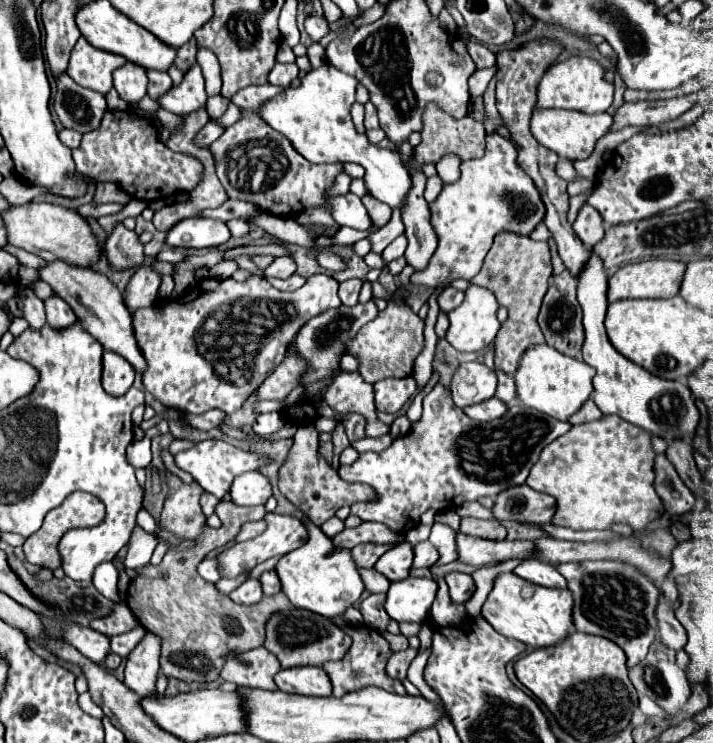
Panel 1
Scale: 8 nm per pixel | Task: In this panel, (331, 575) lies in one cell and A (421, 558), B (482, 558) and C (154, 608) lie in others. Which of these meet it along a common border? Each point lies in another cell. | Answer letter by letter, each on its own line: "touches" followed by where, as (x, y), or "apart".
A: apart
B: apart
C: touches (287, 598)

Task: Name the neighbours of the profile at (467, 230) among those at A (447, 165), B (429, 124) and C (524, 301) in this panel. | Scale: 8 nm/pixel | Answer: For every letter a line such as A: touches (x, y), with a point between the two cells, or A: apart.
A: touches (459, 175)
B: touches (483, 153)
C: touches (492, 244)

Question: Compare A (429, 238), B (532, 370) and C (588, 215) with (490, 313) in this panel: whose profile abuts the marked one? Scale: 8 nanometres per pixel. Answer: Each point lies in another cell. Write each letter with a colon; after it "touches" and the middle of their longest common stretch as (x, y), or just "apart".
A: apart
B: apart
C: apart

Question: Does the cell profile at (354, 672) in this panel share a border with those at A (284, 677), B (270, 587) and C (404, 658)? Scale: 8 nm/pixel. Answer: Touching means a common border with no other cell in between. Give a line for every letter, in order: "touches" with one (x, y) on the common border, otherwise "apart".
A: touches (329, 678)
B: apart
C: touches (386, 670)

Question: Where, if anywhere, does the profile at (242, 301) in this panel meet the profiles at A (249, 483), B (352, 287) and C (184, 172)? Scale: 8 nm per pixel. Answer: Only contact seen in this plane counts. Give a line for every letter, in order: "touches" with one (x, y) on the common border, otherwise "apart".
A: apart
B: touches (338, 294)
C: apart

